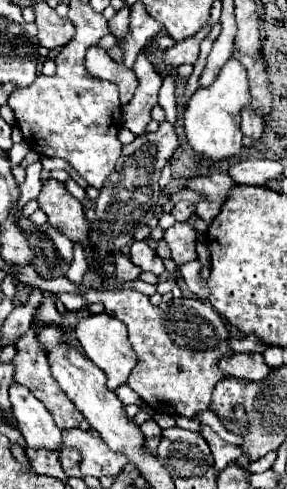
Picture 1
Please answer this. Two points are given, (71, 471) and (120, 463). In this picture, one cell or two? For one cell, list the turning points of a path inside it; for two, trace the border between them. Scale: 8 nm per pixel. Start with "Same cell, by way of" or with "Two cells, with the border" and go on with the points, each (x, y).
Two cells, with the border (63, 446), (71, 447), (72, 449), (78, 450), (80, 452), (83, 476)

